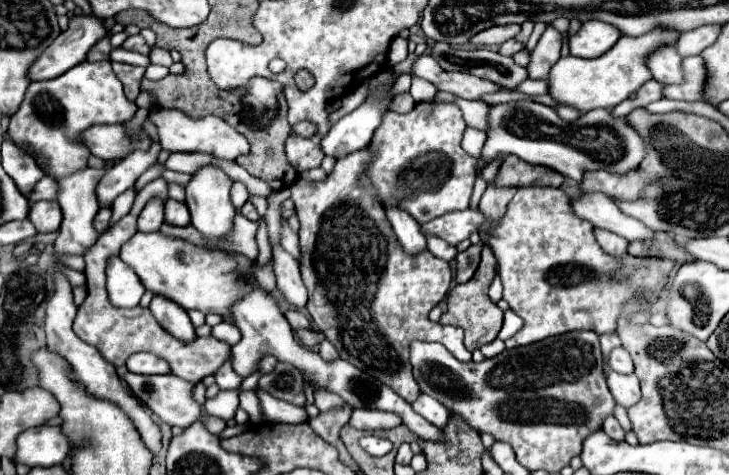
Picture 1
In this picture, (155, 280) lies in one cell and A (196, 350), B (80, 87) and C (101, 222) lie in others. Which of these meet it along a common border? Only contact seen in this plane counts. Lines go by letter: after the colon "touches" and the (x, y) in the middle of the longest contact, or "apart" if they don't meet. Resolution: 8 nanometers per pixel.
A: touches (125, 242)
B: apart
C: apart

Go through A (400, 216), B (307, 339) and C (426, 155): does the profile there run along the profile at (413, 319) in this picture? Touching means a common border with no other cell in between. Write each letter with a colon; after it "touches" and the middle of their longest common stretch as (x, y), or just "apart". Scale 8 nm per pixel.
A: touches (397, 238)
B: touches (319, 331)
C: touches (370, 181)

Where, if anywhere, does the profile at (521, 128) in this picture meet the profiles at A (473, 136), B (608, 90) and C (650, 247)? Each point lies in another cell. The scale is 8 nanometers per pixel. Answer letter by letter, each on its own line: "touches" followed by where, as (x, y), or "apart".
A: touches (484, 142)
B: touches (596, 108)
C: apart

